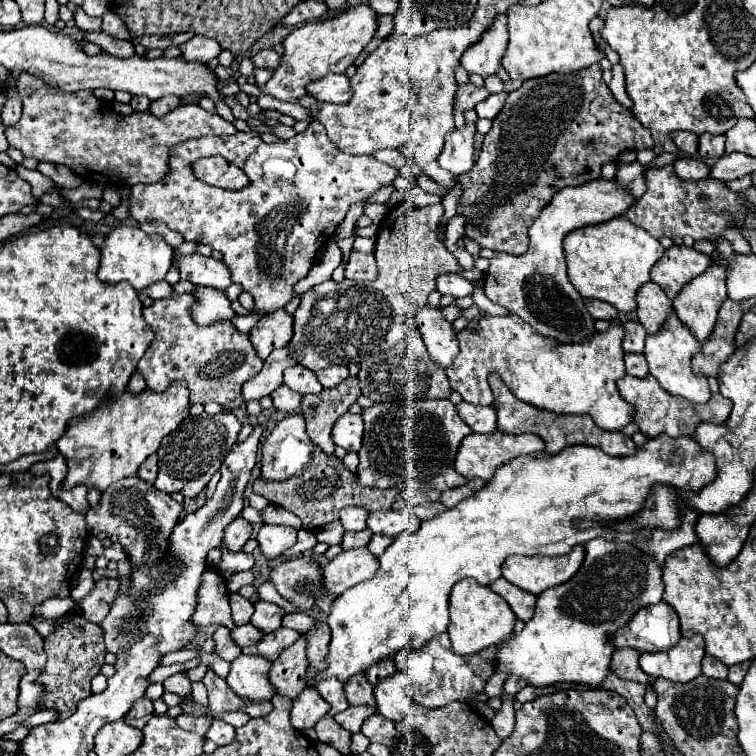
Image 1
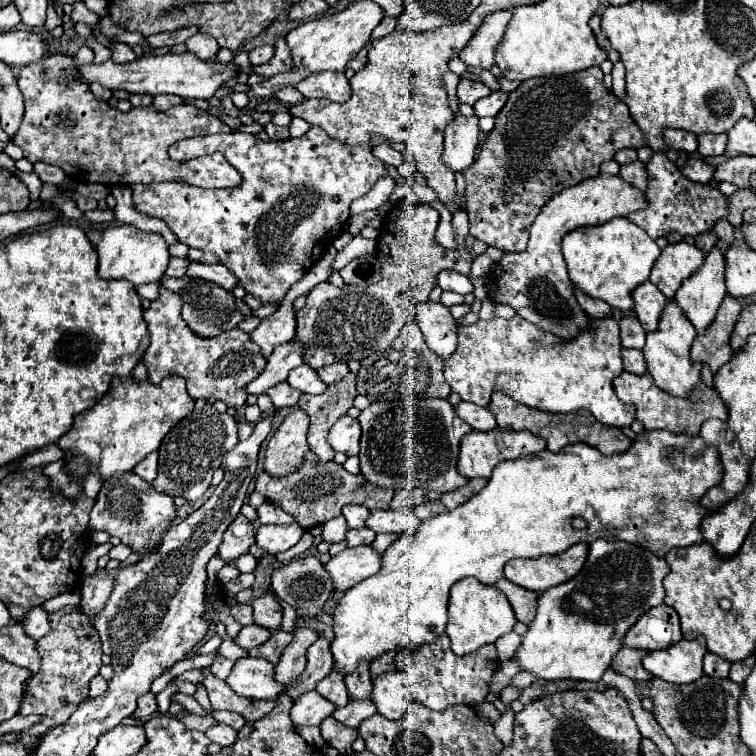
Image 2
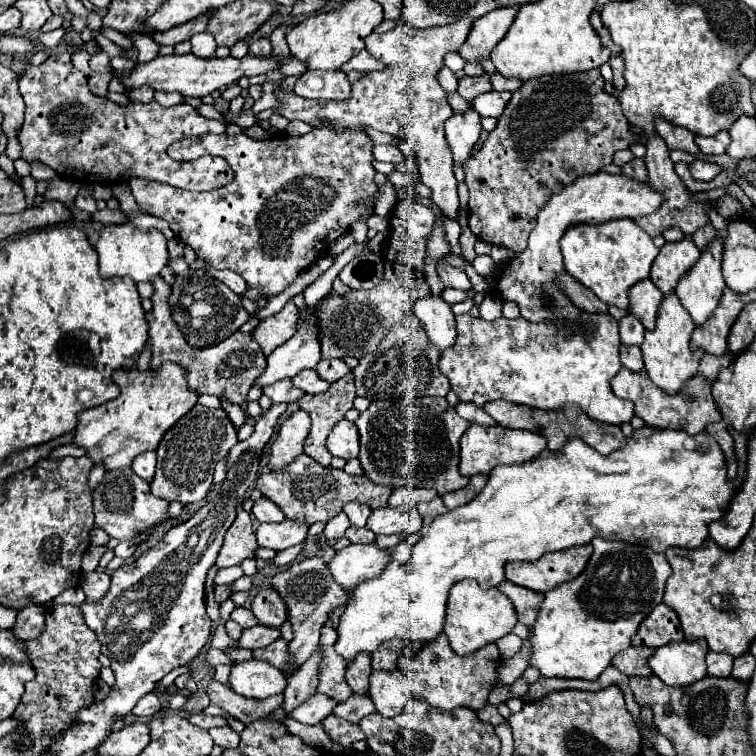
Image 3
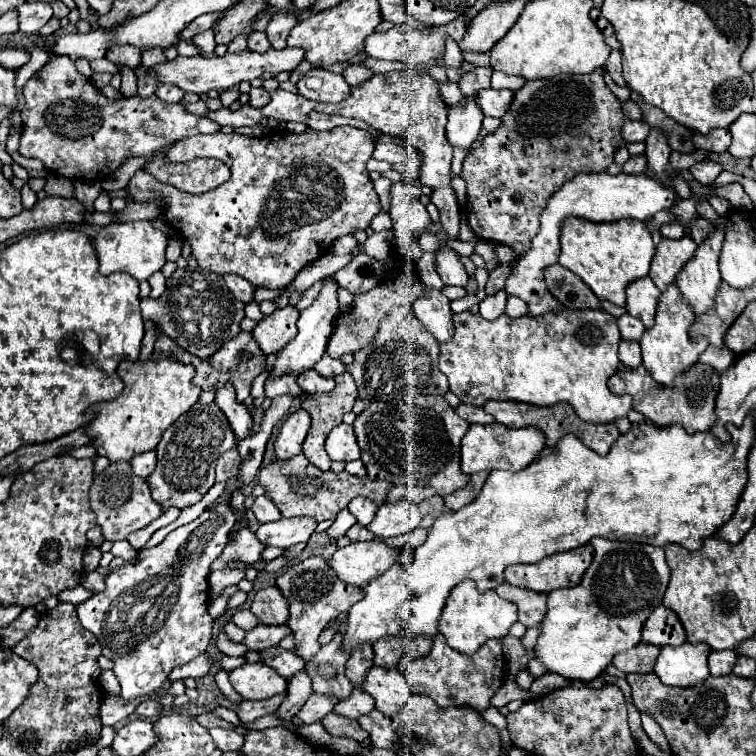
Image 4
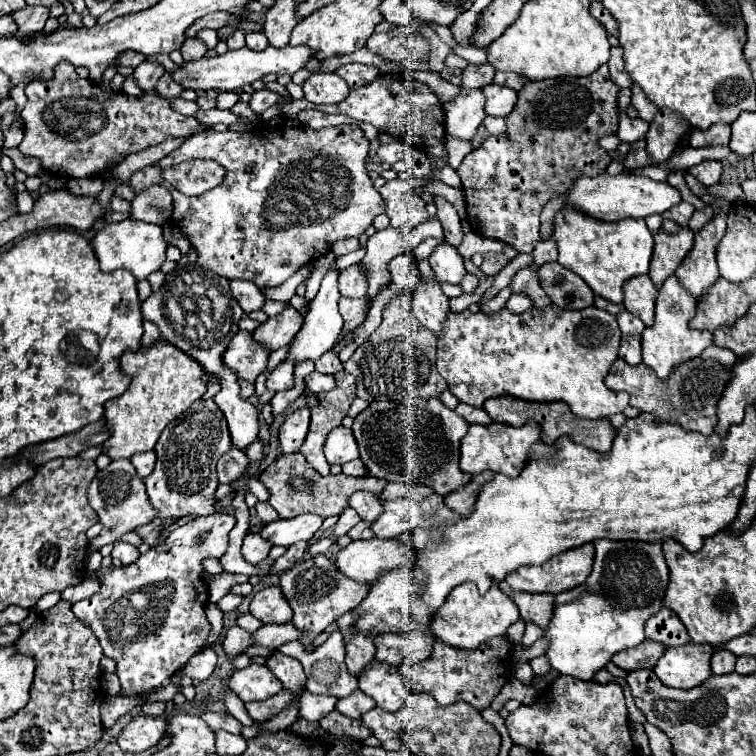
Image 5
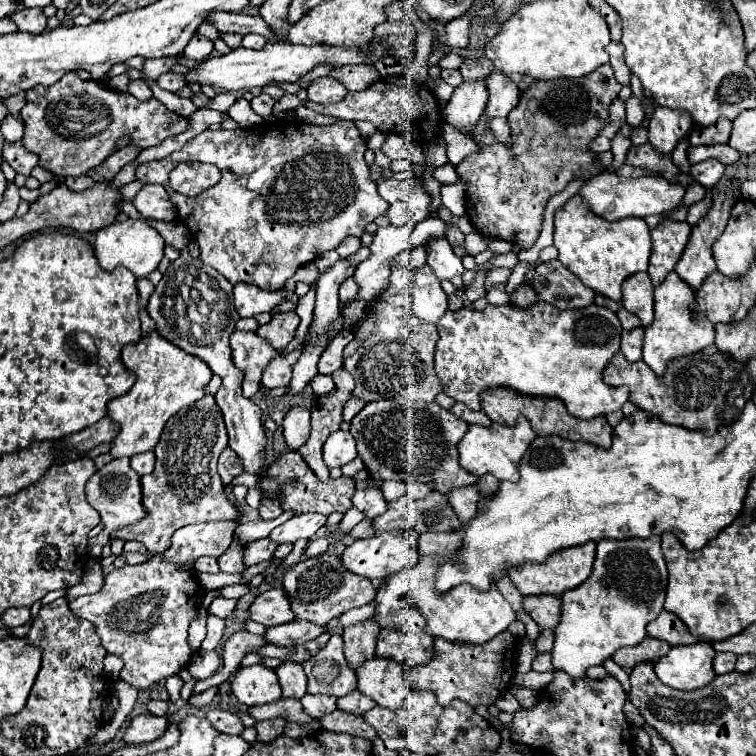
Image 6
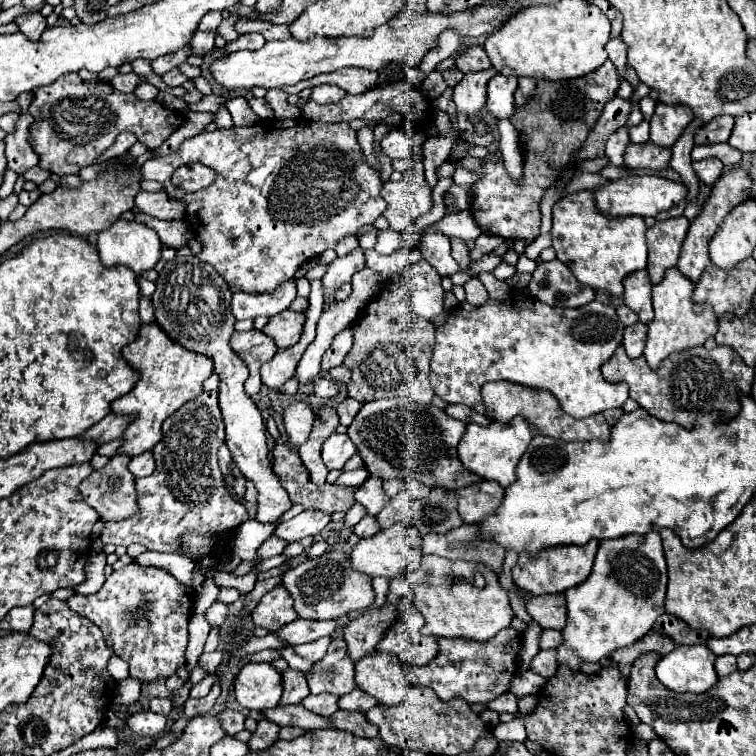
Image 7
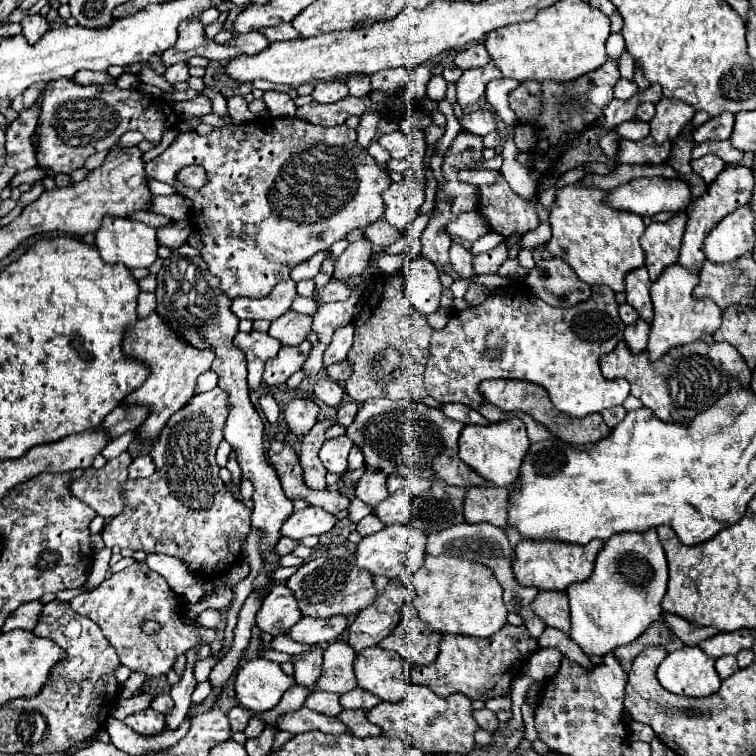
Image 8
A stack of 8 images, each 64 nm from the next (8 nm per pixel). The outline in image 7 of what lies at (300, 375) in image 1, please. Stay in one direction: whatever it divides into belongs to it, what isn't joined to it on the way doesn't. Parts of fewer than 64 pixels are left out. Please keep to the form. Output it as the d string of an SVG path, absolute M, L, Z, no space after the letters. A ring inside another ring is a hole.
M318 376L314 380L314 394L320 396L320 398L336 398L340 392L338 384L332 380L332 378L324 378L324 376Z

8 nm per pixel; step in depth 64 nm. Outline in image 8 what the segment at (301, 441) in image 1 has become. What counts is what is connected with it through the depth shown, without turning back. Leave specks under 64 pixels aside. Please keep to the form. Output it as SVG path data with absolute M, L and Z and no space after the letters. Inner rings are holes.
M308 398L292 400L284 410L284 416L286 416L290 432L296 434L296 436L308 434L312 430L312 426L316 424L318 412L320 412L320 408Z

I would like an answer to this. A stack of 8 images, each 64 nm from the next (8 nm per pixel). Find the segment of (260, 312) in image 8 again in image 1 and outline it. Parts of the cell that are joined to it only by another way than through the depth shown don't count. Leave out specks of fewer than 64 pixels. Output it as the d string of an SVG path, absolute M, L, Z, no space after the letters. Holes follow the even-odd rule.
M188 254L178 258L178 270L182 280L188 280L192 284L202 284L202 286L212 286L218 290L224 290L232 284L230 272L222 260L214 258L204 258L200 254Z

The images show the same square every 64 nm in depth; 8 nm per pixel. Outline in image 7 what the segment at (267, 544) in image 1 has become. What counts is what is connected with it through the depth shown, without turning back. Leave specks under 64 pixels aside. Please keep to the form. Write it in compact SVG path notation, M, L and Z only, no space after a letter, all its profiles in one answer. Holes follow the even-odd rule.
M304 510L302 514L294 516L288 522L280 522L274 530L274 536L286 540L286 542L296 542L304 536L316 536L322 532L330 522L330 516L320 512L320 510Z

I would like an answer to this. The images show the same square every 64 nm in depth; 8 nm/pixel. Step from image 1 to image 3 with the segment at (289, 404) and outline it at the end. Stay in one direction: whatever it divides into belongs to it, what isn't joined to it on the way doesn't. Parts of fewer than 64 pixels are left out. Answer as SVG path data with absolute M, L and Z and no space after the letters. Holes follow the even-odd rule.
M280 380L280 382L274 382L270 386L264 388L264 394L272 400L272 402L296 402L304 396L304 392L296 386L292 386L290 380Z

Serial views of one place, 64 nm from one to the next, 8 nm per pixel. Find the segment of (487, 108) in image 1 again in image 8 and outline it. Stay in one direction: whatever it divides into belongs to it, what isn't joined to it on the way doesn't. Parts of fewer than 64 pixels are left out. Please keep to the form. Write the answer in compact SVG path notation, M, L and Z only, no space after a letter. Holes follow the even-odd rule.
M498 78L494 82L488 84L486 88L486 100L488 104L492 106L494 114L498 114L508 126L516 126L518 124L518 118L510 106L508 106L508 94L518 86L516 80L510 80L510 78Z

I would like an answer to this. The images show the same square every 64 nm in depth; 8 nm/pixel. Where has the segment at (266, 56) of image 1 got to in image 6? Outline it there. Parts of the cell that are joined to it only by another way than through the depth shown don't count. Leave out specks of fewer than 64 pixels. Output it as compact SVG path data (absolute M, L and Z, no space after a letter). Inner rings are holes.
M246 34L242 36L242 42L240 42L242 48L252 48L252 50L260 50L264 44L266 44L266 38L258 34Z

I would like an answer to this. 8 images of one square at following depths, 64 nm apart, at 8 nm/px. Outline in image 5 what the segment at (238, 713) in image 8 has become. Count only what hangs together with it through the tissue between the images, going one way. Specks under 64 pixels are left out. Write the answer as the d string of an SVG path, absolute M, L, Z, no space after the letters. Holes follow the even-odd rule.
M204 712L202 718L206 720L206 724L212 728L212 730L226 730L230 734L240 734L242 730L242 724L228 712Z

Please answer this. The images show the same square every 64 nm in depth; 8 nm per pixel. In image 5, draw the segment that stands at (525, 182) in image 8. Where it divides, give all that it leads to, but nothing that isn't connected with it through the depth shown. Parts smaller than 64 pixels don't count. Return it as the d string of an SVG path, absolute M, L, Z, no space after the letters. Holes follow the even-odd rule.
M484 118L484 126L490 134L496 134L496 136L502 136L506 132L506 122L504 118Z

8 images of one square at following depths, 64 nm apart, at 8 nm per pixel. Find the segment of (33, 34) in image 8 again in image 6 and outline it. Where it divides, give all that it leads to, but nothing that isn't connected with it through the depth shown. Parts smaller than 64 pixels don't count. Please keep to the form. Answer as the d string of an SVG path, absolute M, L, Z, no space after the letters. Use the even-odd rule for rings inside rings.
M24 8L20 12L14 12L10 16L20 32L30 32L30 34L42 34L46 28L46 16L42 14L42 8Z

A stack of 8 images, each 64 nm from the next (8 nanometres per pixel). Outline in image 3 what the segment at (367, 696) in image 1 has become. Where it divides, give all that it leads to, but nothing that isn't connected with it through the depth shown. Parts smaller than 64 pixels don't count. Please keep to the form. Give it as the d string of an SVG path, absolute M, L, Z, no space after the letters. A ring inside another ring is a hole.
M360 652L350 662L350 666L346 668L346 682L358 694L366 694L368 692L368 676L372 674L370 662L372 662L372 654L370 652Z

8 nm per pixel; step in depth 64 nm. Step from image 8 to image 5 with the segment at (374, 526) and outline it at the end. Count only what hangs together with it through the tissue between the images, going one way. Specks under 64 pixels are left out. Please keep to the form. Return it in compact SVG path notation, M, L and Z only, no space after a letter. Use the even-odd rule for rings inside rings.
M358 522L350 532L348 532L348 536L352 538L352 540L359 540L359 539L372 539L375 537L375 534L372 532L370 528L370 522Z

